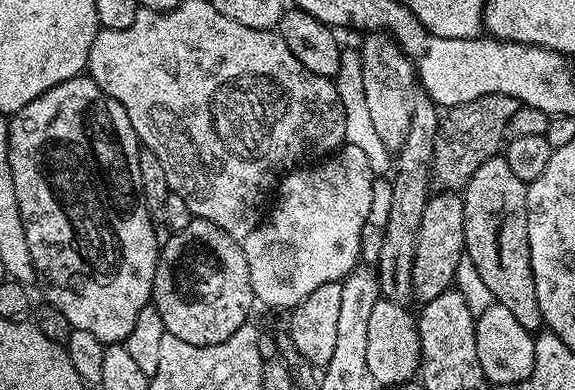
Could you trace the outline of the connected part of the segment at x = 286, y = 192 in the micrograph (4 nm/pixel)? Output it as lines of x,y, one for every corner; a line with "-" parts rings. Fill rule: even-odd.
349,143
343,144
333,155
327,156
321,163
311,164
309,167
299,167
291,169
276,186
276,197
278,202
274,205
274,210
269,210
268,216
259,224
258,228
253,229
247,237
241,238
240,244
244,251
244,259
248,259
248,275
252,279
254,296
259,302
262,301
270,309
293,309
300,304
316,287
324,287
324,283
333,281
341,282
348,274
354,272
360,261
360,243
362,242
362,228
368,219
368,207
372,207
372,183
376,180
376,175
370,170
368,158
360,147
352,147

